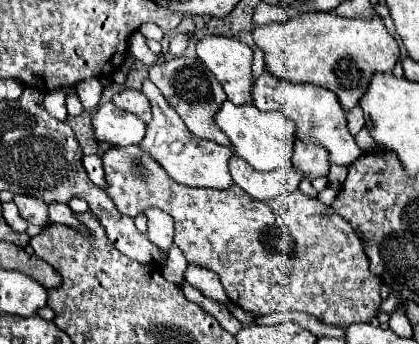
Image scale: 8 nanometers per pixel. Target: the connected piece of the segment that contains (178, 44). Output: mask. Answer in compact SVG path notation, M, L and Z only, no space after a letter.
M177 32L173 38L171 38L171 46L169 46L169 50L171 50L171 54L173 56L181 56L181 52L187 48L187 44L189 44L189 34L185 34L185 32Z

